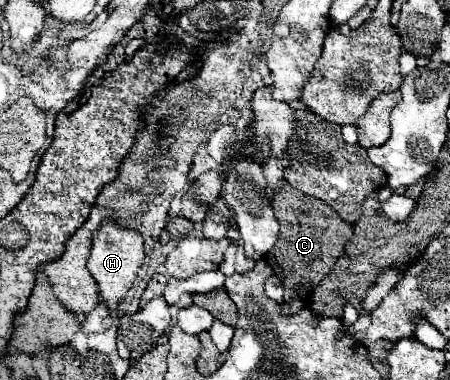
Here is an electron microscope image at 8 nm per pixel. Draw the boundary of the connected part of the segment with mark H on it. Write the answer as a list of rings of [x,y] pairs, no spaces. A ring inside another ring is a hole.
[[[106,221],[102,231],[98,229],[94,233],[92,243],[94,245],[92,245],[92,255],[88,259],[88,269],[98,283],[100,299],[108,305],[108,309],[116,309],[116,305],[124,299],[126,291],[132,287],[132,281],[136,279],[136,271],[144,261],[144,239],[134,229],[126,229],[116,221]]]

